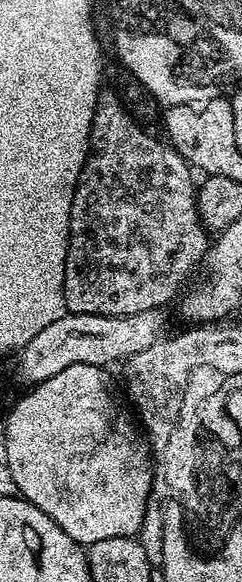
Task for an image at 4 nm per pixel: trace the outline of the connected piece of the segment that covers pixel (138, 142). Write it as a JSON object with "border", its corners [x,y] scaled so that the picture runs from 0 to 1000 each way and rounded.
{"border":[[[467,162],[442,165],[442,179],[417,182],[409,203],[376,218],[376,259],[360,263],[360,277],[326,299],[326,311],[302,333],[293,349],[293,404],[277,423],[277,448],[269,450],[269,471],[260,473],[260,519],[277,536],[318,540],[368,540],[372,543],[525,543],[579,540],[587,534],[669,531],[719,512],[760,500],[756,486],[789,474],[806,459],[826,459],[847,440],[847,428],[864,419],[864,399],[822,380],[818,364],[793,357],[798,337],[773,321],[789,316],[798,290],[702,246],[653,241],[620,234],[533,194],[508,187],[508,179]]]}

